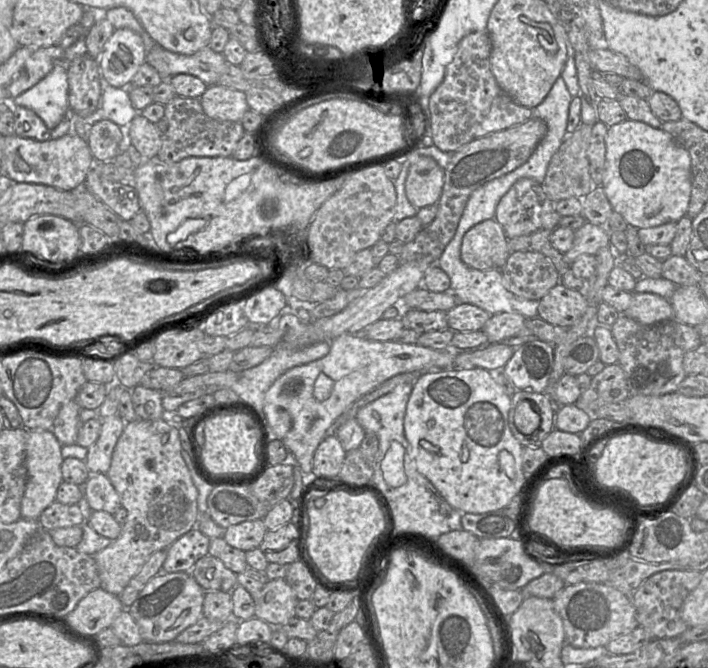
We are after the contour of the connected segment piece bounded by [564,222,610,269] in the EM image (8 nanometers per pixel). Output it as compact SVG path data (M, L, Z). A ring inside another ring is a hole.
M590 222L575 231L571 249L564 254L564 259L569 266L580 255L596 255L604 247L610 246L610 232L605 226L598 226Z

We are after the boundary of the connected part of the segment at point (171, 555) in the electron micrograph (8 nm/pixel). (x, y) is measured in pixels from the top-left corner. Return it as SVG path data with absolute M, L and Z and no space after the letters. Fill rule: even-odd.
M193 528L169 546L160 573L190 572L200 558L208 555L209 544L210 538Z

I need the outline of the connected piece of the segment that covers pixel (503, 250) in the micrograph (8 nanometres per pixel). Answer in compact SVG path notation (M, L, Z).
M494 218L476 224L463 237L461 260L471 268L501 270L509 255L509 240Z

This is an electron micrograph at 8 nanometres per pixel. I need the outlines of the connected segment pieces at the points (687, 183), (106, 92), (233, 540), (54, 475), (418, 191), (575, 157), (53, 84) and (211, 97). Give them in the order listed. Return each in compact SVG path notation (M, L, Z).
M626 119L608 127L605 144L606 161L601 186L612 209L625 219L628 226L652 228L669 222L677 223L687 215L692 187L691 157L668 132L641 121Z
M106 85L101 94L102 118L108 119L122 128L128 127L138 115L133 107L127 88Z
M257 519L226 528L223 538L230 546L247 552L259 548L267 531L263 519Z
M28 430L26 443L27 480L24 495L21 501L21 518L39 519L41 513L56 501L59 485L63 482L61 465L62 445L50 430Z
M420 156L410 165L405 181L409 202L417 209L436 204L444 184L444 169L430 156Z
M581 123L572 134L567 134L560 148L552 156L543 181L543 189L554 203L571 197L583 199L597 187L590 176L590 166L587 157L592 126Z
M57 64L36 85L15 97L13 106L34 111L49 130L68 112L67 64Z
M219 84L208 86L199 100L205 114L216 120L241 122L250 109L245 92Z

